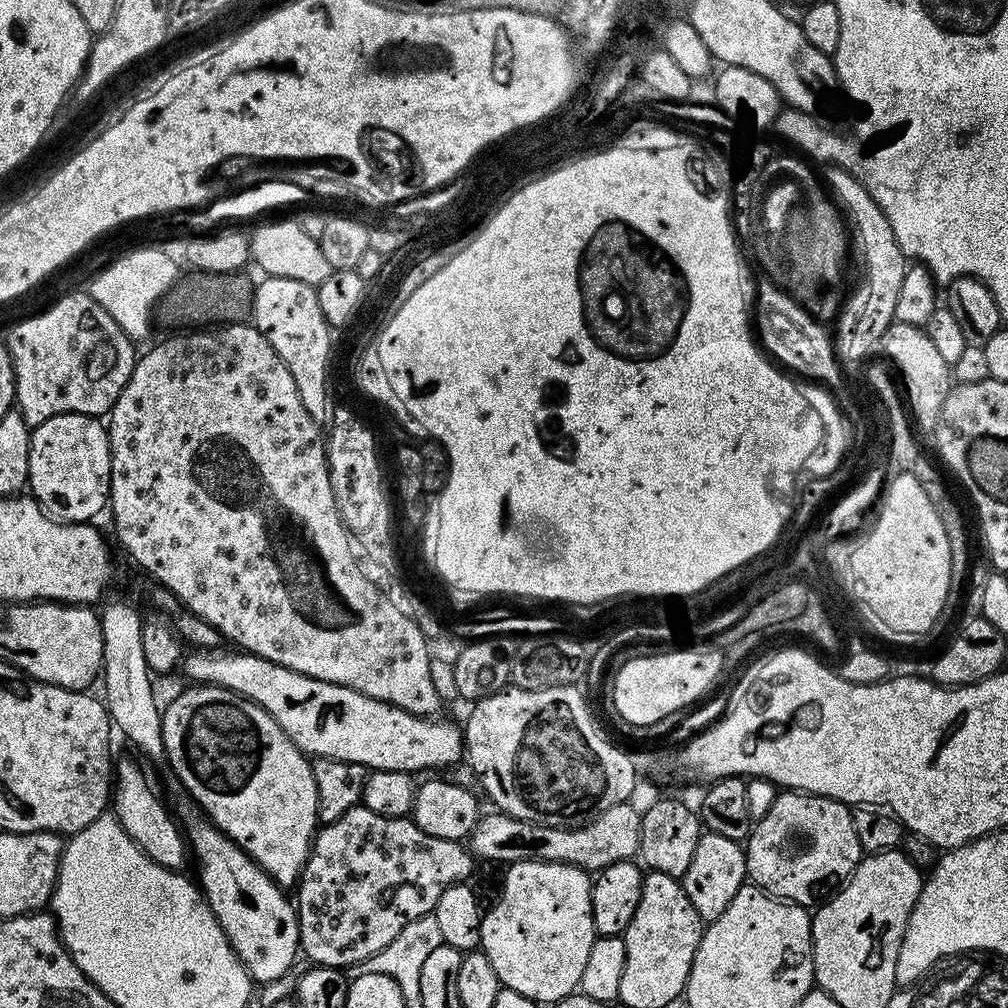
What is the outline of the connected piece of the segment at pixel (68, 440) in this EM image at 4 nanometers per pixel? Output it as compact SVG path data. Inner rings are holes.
M67 412L54 418L46 418L46 422L31 429L27 487L40 509L61 524L86 524L95 521L95 516L103 508L105 511L109 507L112 491L112 447L108 444L107 427L97 417Z

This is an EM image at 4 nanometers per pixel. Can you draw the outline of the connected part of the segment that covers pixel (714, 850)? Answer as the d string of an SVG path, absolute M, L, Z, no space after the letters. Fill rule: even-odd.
M705 831L700 837L698 847L694 849L694 859L686 869L686 874L682 878L686 898L690 898L690 906L698 910L700 919L711 922L730 906L730 901L734 899L734 894L746 883L748 874L748 857L741 841L722 838L722 834L714 834Z

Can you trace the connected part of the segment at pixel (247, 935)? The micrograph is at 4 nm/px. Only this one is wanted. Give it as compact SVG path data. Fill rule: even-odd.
M199 818L186 828L186 839L194 857L194 864L200 867L198 887L204 893L210 910L218 918L230 946L236 957L244 965L253 981L268 984L271 980L280 980L288 972L288 967L295 962L300 952L300 917L296 914L295 903L286 897L285 889L281 888L268 873L263 872L250 857L232 840L229 840L215 824L207 819Z

